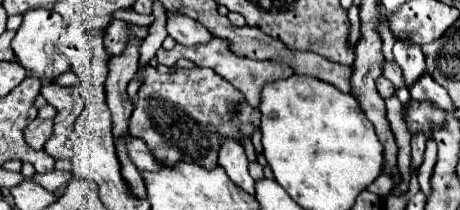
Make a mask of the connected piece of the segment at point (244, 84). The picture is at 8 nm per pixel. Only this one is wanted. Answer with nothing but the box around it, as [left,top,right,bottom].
[157,37,291,107]

